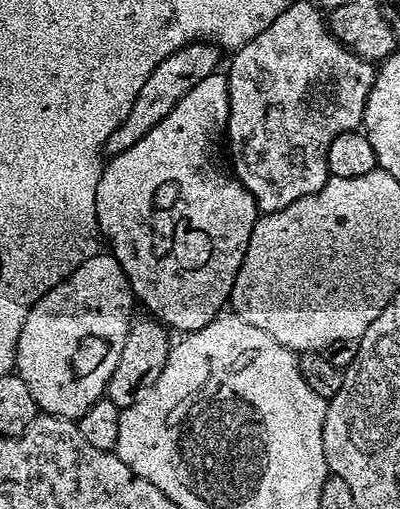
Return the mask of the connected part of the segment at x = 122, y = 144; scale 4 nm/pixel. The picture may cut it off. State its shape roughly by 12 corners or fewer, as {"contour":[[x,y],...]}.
{"contour":[[208,41],[180,47],[139,89],[104,154],[131,149],[203,77],[220,68]]}

